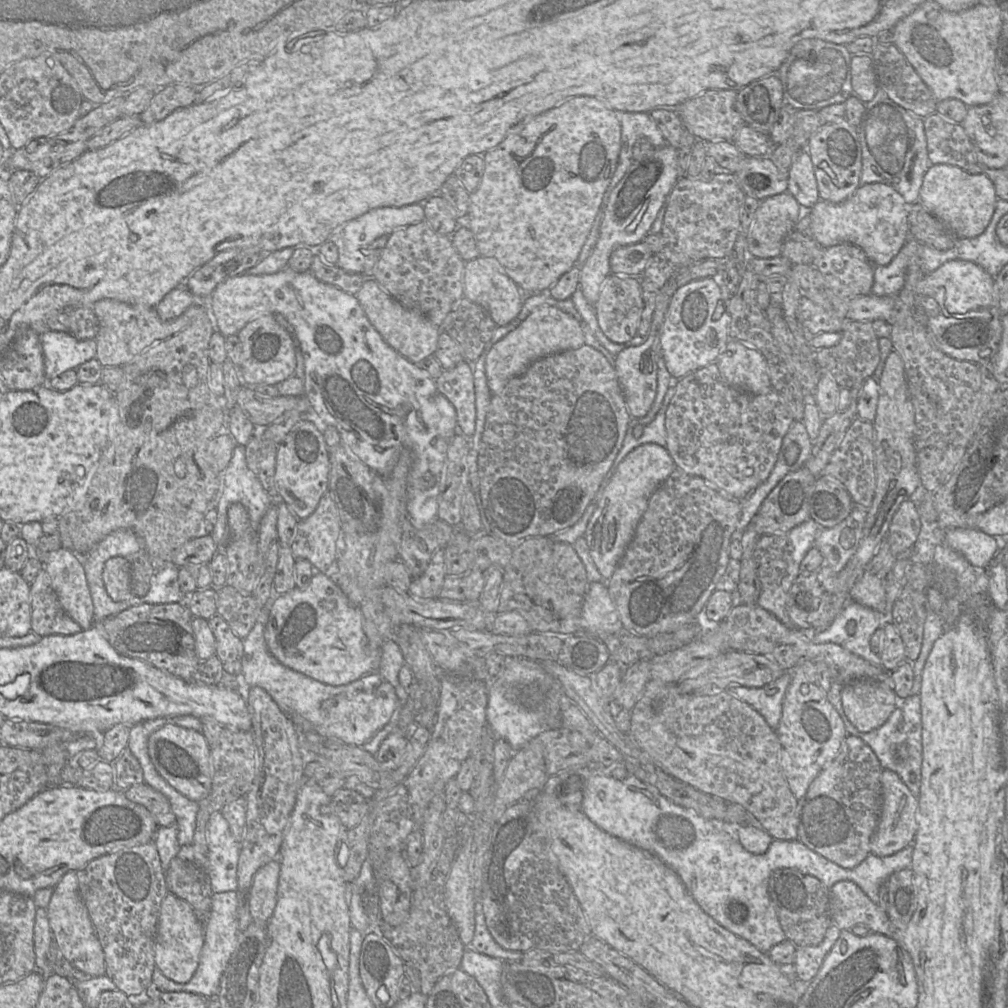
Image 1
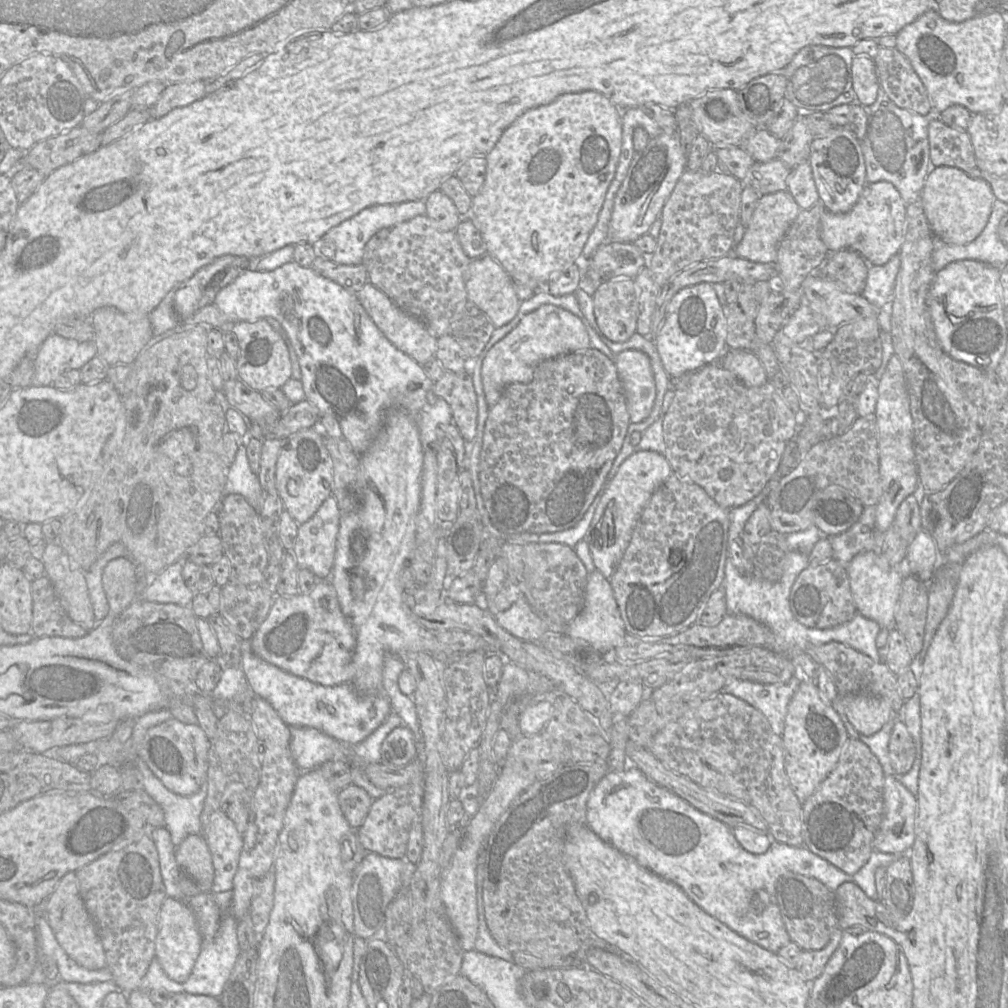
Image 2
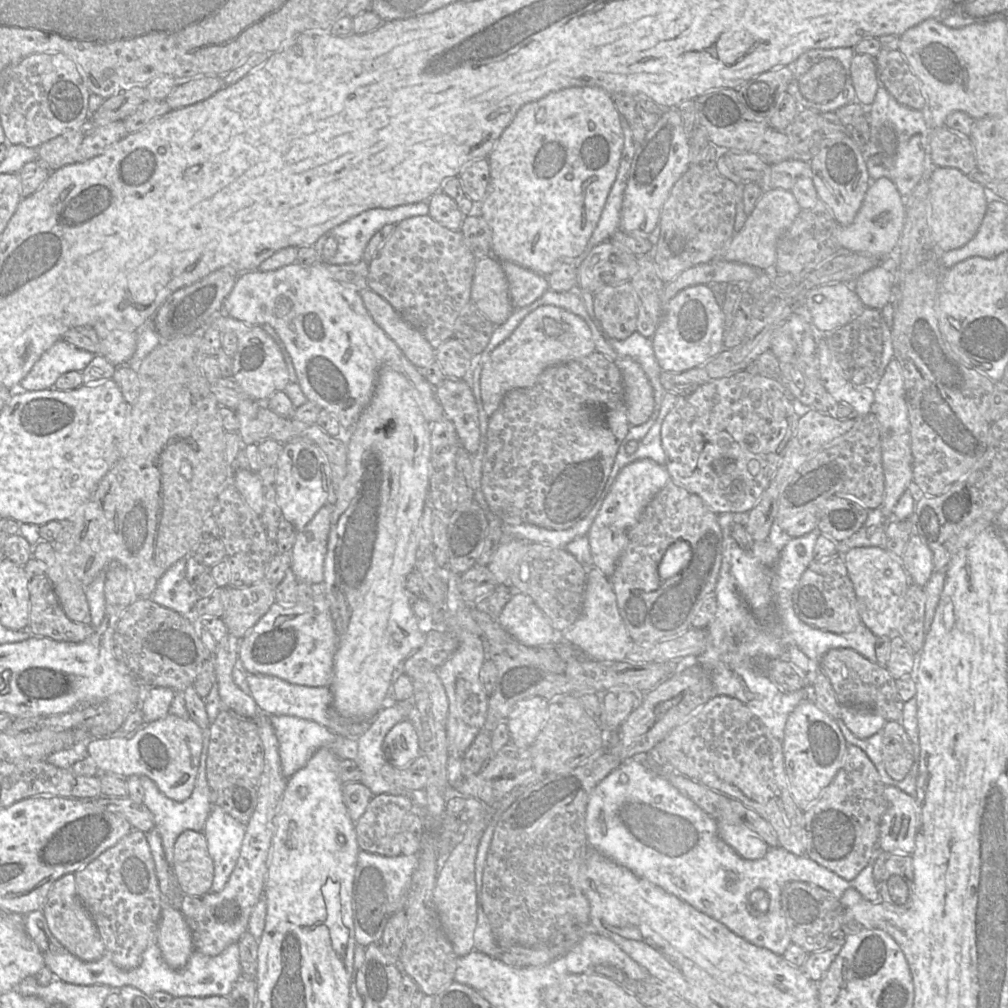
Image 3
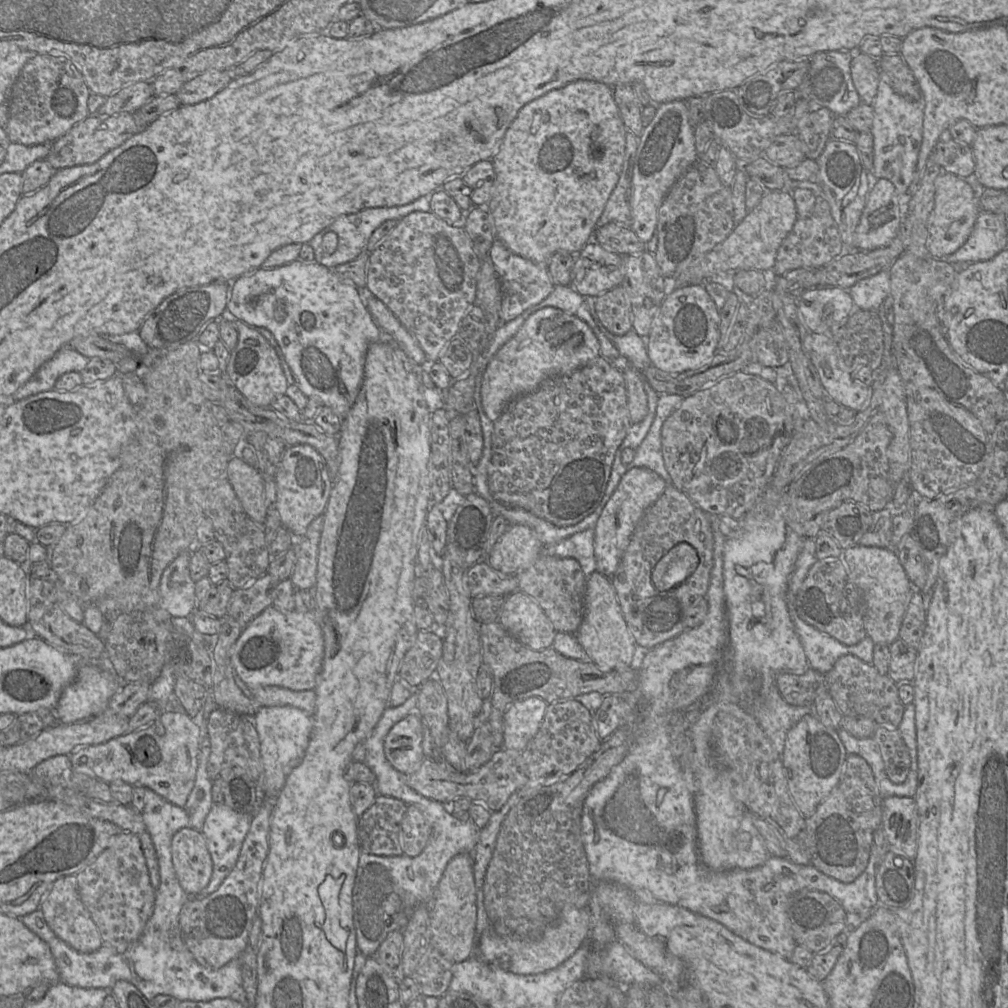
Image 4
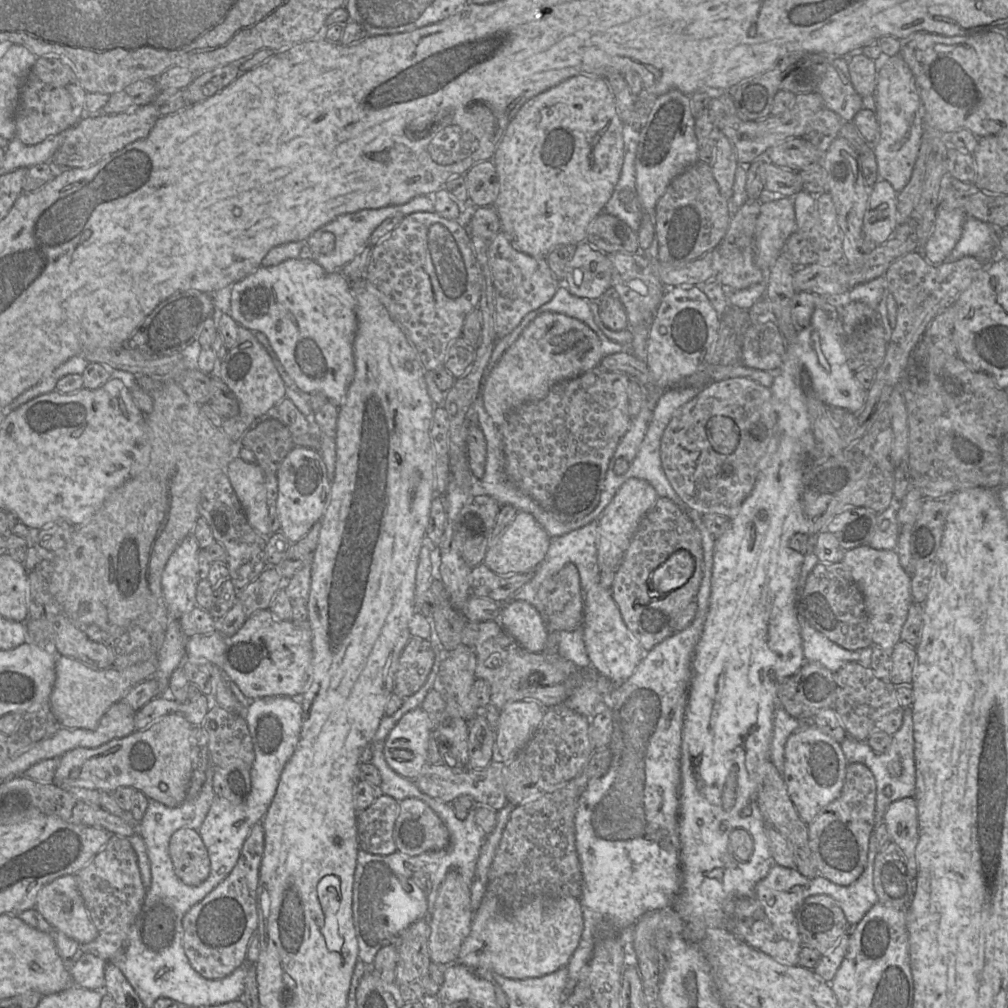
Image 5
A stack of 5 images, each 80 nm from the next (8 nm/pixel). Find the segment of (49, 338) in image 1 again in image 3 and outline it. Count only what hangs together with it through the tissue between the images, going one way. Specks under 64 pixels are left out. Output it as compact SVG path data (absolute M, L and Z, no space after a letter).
M63 339L56 341L33 365L17 391L53 388L56 380L69 371L82 372L96 354L81 350Z

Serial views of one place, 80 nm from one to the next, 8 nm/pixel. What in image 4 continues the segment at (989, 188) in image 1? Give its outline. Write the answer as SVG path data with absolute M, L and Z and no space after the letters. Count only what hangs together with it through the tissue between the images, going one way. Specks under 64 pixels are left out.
M943 171L935 180L934 208L929 218L928 250L930 256L941 259L956 252L971 235L981 211L978 197L963 178Z

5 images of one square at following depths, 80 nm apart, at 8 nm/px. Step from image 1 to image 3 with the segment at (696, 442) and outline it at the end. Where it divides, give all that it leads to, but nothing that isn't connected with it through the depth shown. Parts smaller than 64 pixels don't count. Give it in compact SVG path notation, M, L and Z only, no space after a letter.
M747 370L738 371L736 373L730 374L728 376L711 380L711 381L701 385L700 387L698 387L690 395L679 396L679 398L678 398L676 404L674 405L674 407L666 415L666 417L665 417L663 423L662 423L662 427L661 427L661 443L662 443L662 448L663 448L663 451L664 451L664 454L665 454L665 467L667 468L667 471L668 471L668 473L670 475L670 480L673 481L673 483L675 485L677 485L677 486L679 486L681 488L684 488L688 492L698 495L703 500L705 505L711 511L716 513L717 515L723 514L723 513L727 513L727 512L730 512L730 513L748 513L756 505L756 503L760 499L762 493L768 487L771 479L773 478L774 474L776 473L776 471L777 471L777 469L778 469L778 467L779 467L779 465L781 463L781 460L783 458L783 455L785 453L787 444L791 440L791 438L793 436L793 433L794 433L794 431L796 429L798 418L801 415L801 410L804 410L804 409L805 408L799 408L799 402L798 402L797 399L789 400L785 396L785 394L782 392L782 388L781 388L780 384L775 379L767 378L767 377L762 376L760 374L751 374Z

